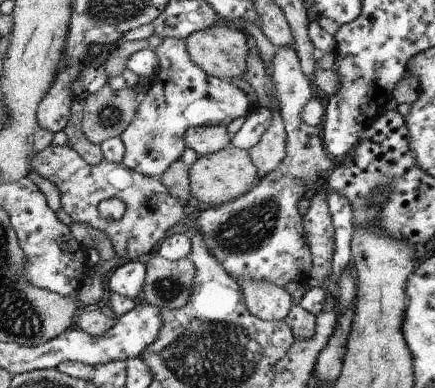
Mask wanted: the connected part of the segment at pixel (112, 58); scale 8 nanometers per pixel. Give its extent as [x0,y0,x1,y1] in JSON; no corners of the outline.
[103,34,164,82]

